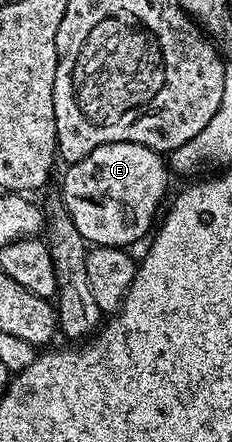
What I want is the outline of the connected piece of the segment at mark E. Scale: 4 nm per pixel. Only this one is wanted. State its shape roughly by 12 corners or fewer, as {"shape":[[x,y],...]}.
{"shape":[[98,146],[65,169],[62,208],[92,246],[149,235],[161,153]]}

